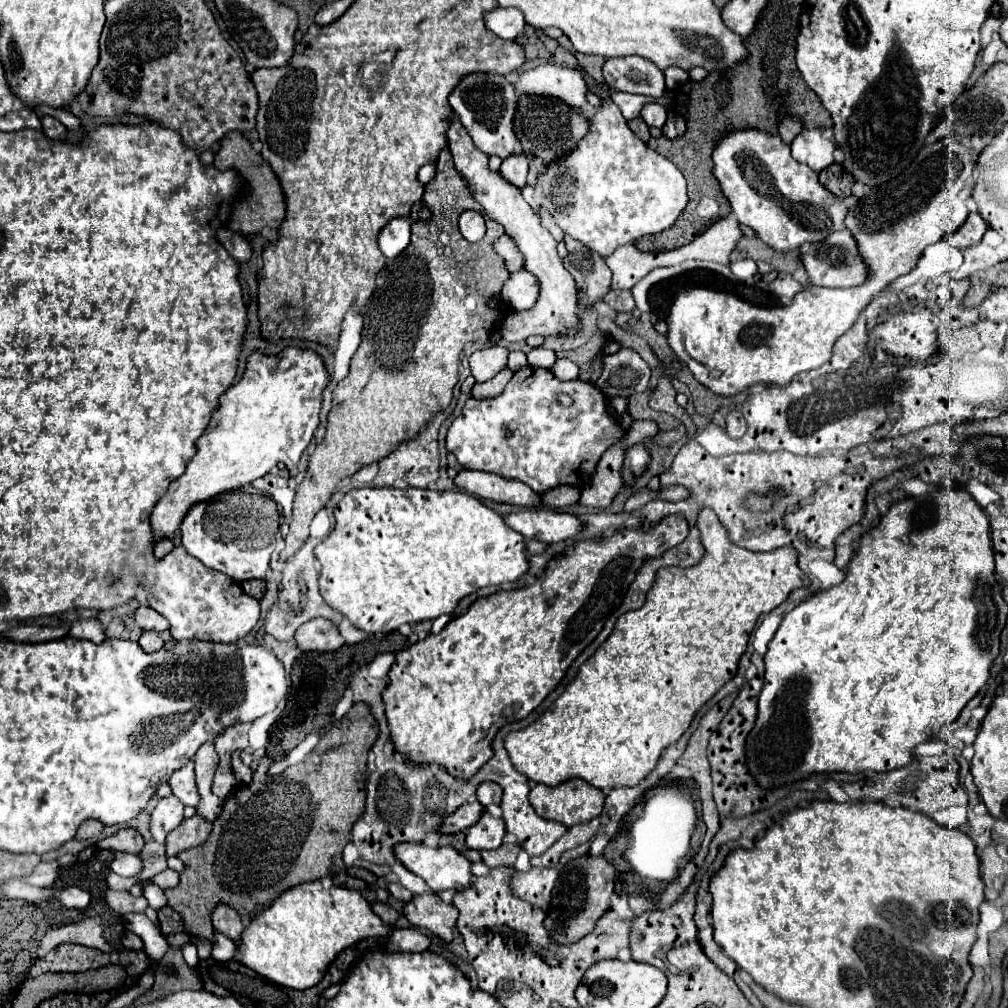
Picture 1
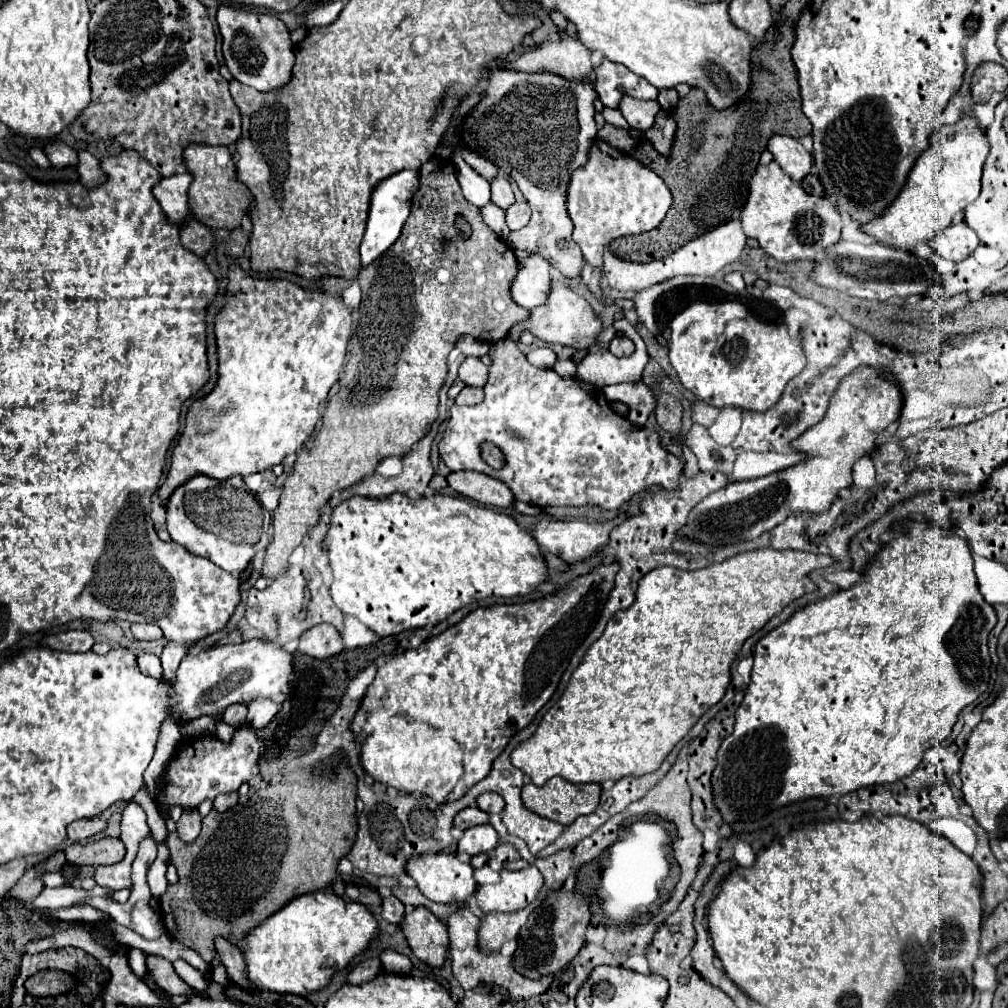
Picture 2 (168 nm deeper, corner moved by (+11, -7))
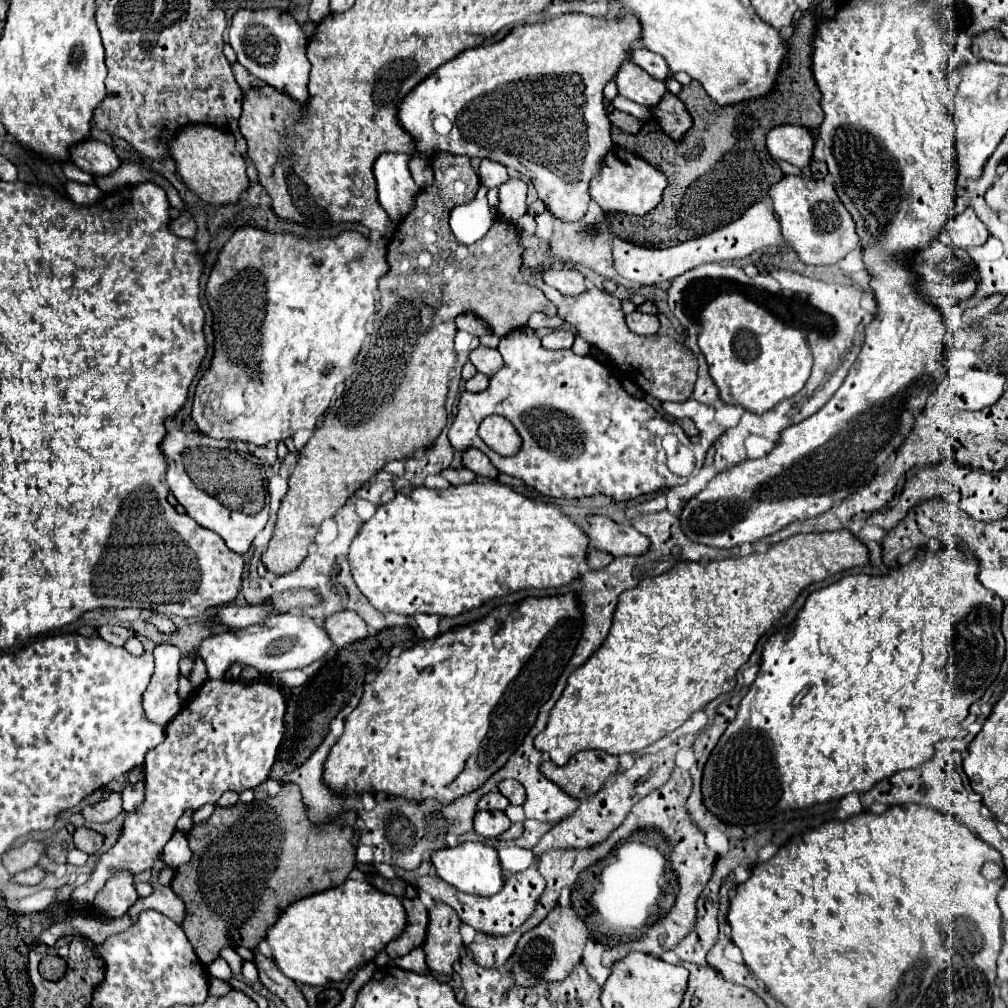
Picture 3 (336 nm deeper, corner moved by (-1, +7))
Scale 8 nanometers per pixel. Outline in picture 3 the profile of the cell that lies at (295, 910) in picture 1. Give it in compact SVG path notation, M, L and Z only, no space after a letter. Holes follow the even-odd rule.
M347 879L343 885L325 889L321 893L309 895L301 901L295 901L289 905L275 925L267 933L267 943L273 951L273 959L283 975L293 979L301 985L325 985L329 981L341 981L345 975L359 967L363 961L371 961L379 951L385 949L385 945L391 939L397 939L405 929L405 909L401 905L401 899L389 893L381 893L375 887L371 887L367 881L353 881Z

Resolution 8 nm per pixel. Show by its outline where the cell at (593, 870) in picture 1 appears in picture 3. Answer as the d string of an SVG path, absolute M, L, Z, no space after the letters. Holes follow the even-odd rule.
M555 905L537 927L527 931L519 939L517 949L513 953L513 965L511 965L511 973L515 975L515 981L523 987L537 985L543 981L561 981L581 961L587 937L589 937L589 931L581 915L571 905L567 907Z

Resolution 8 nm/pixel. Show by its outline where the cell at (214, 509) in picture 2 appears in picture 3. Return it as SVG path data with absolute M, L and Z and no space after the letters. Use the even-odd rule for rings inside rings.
M169 419L167 437L161 443L161 451L167 455L167 485L175 499L185 507L205 529L215 531L229 549L243 555L249 551L255 535L263 531L269 521L269 505L265 501L267 487L261 469L247 457L237 453L229 443L207 439L195 431L183 433L183 427Z

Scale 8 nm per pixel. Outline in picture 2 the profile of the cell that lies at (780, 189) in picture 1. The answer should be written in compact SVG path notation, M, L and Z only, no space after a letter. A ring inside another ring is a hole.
M777 163L757 167L757 171L751 179L749 203L745 205L745 209L741 213L741 221L743 221L745 235L757 239L761 249L781 263L791 263L791 261L801 261L801 259L815 261L821 253L825 253L831 245L835 245L839 241L839 233L843 227L843 219L829 199L813 197L813 195L805 193L797 181L793 181L789 175L783 173L783 169L779 169Z

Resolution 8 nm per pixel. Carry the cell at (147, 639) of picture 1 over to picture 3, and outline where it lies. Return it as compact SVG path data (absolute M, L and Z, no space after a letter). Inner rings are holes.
M161 643L153 649L155 673L147 691L143 693L143 709L155 723L169 725L181 711L181 699L177 695L179 683L179 659L181 651L175 645Z

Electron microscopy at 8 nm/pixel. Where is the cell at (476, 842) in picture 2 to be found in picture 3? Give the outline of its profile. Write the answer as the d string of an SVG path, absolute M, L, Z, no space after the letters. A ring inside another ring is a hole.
M479 811L475 815L475 831L481 837L499 837L511 825L503 811Z

